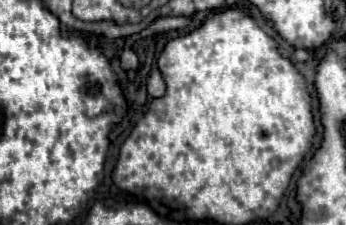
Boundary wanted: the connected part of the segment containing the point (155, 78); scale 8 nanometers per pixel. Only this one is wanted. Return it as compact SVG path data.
M154 69L154 71L150 73L148 93L150 93L150 97L162 97L162 95L166 93L166 83L164 83L164 77L162 77L160 69Z

